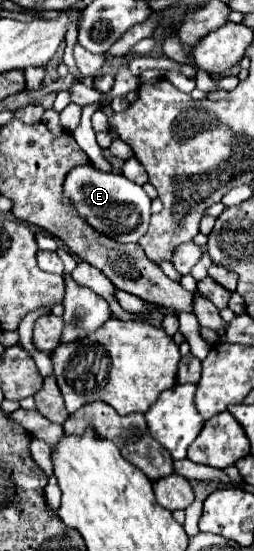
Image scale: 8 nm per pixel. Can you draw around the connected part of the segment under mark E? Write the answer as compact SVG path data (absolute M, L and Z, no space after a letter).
M88 162L72 168L72 172L66 174L62 192L64 198L68 198L70 204L76 208L76 212L82 214L86 224L102 232L104 236L110 236L118 242L138 242L148 232L150 198L140 184L134 184L122 174L102 172L92 162Z

